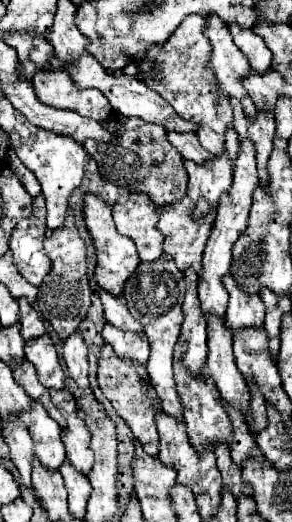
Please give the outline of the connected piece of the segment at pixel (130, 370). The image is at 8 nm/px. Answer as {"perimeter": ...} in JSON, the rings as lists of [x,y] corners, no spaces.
{"perimeter":[[[104,343],[100,357],[98,357],[98,373],[96,373],[98,385],[106,399],[112,403],[116,413],[126,421],[126,425],[132,429],[138,443],[142,443],[144,451],[152,457],[158,457],[158,431],[154,423],[154,415],[162,409],[160,399],[156,399],[156,391],[152,391],[152,385],[148,381],[148,373],[144,367],[138,367],[134,361],[122,359],[114,353],[110,343]]]}

